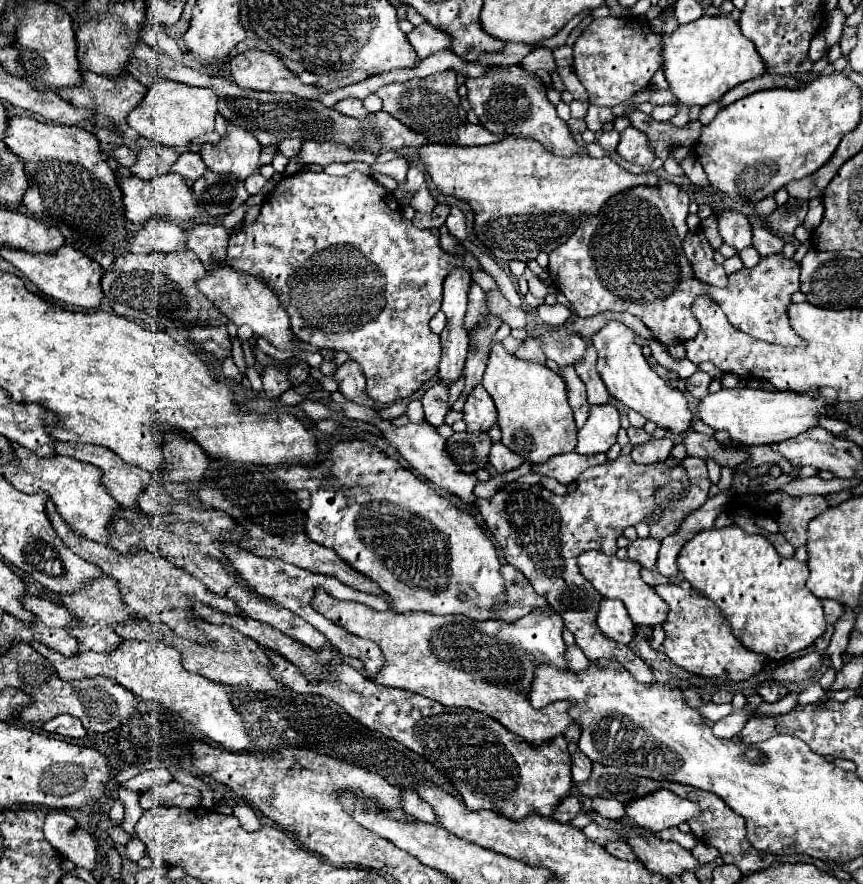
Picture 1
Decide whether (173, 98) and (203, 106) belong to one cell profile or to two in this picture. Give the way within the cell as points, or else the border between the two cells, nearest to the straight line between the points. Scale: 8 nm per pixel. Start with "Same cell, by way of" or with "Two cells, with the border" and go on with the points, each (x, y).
Same cell, by way of (189, 98)

